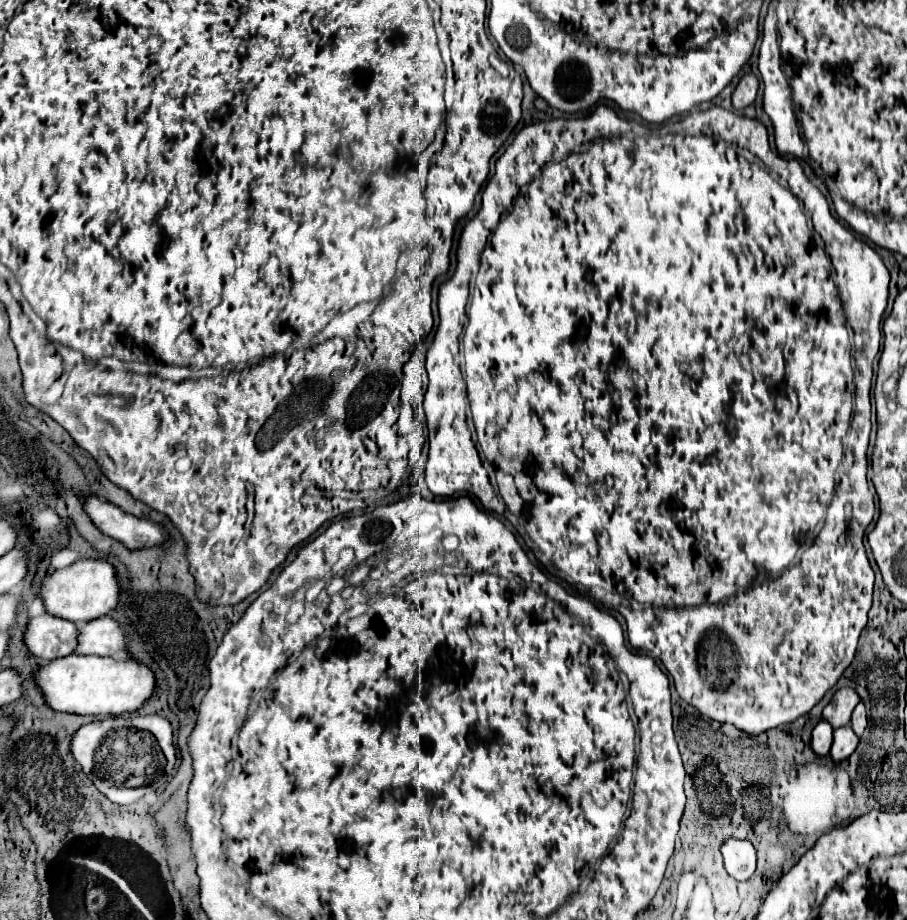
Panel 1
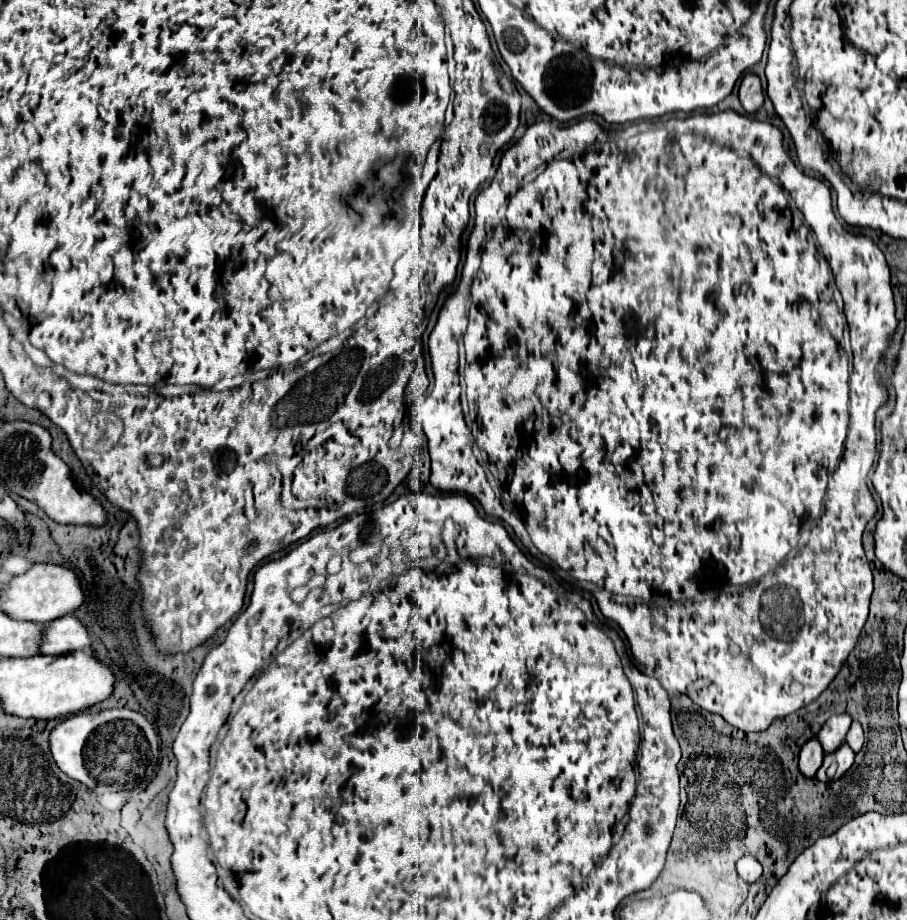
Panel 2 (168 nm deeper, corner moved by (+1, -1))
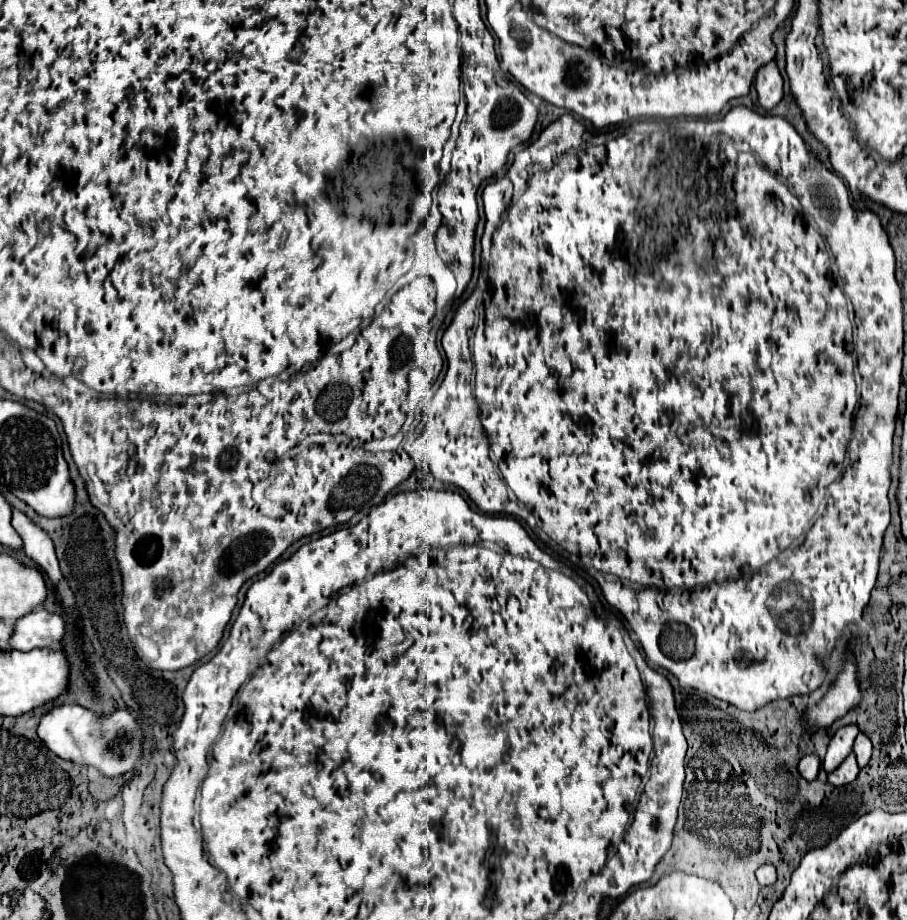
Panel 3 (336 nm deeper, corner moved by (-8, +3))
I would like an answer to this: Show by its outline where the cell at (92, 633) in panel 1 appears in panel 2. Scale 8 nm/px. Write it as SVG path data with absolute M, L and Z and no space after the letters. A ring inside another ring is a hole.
M74 615L60 617L46 627L40 651L44 655L66 655L72 651L92 649L92 639L86 625Z

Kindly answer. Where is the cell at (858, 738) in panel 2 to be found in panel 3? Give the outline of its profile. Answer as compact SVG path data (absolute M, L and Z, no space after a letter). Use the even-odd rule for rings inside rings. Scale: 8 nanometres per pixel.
M863 733L857 735L855 745L853 745L853 753L855 753L855 757L857 757L859 767L863 769L863 767L869 763L869 759L871 759L871 741L869 741Z

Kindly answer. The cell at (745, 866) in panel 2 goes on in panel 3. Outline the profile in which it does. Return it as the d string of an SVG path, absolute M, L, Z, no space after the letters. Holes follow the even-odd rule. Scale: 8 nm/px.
M763 865L757 869L757 881L761 887L769 887L769 885L775 885L777 881L777 873L775 873L775 867L773 865Z

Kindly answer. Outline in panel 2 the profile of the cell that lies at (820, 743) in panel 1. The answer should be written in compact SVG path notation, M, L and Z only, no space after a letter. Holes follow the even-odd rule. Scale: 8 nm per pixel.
M816 737L806 741L800 751L800 771L806 777L814 777L822 765L822 757L824 757L824 751L822 751L822 745L818 745Z

